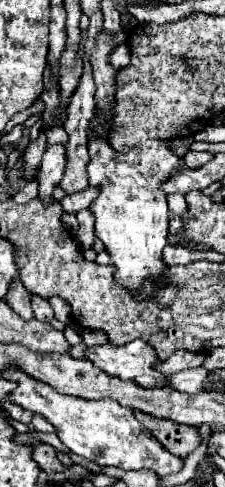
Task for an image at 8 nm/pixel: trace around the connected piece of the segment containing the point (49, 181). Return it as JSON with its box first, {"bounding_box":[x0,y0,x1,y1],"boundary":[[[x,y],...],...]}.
{"bounding_box":[36,144,66,202],"boundary":[[[52,144],[46,148],[44,152],[44,160],[40,166],[40,172],[36,176],[40,188],[38,188],[38,196],[48,202],[52,198],[52,188],[56,184],[60,184],[62,174],[64,174],[64,166],[66,166],[66,144]]]}

